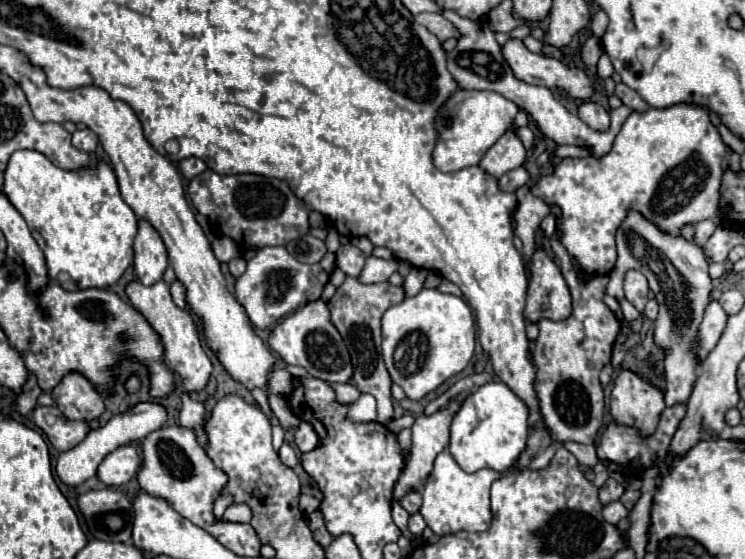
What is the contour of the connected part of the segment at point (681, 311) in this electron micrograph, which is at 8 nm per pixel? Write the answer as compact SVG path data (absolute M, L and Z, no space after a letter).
M630 211L624 225L616 233L618 243L618 261L612 273L608 275L608 287L606 293L617 300L624 297L624 275L630 269L636 269L646 275L650 289L654 291L658 303L660 303L660 315L656 319L656 331L654 339L664 351L664 369L666 369L666 393L664 401L666 407L686 403L692 385L696 381L696 331L702 321L710 291L712 291L712 279L708 277L708 263L704 259L704 251L686 241L684 237L674 237L668 233L662 233L656 225L646 221L640 213Z

